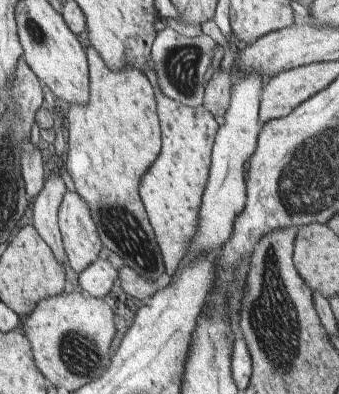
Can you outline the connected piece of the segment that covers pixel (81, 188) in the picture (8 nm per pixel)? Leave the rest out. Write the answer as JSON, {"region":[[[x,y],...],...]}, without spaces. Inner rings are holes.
{"region":[[[93,46],[86,48],[86,56],[88,57],[88,70],[90,75],[89,101],[83,105],[71,104],[67,112],[64,112],[65,117],[67,117],[67,123],[65,123],[65,125],[69,129],[69,152],[67,153],[66,169],[74,181],[76,192],[84,199],[84,202],[91,212],[93,223],[96,225],[98,236],[101,238],[102,244],[107,247],[107,249],[111,249],[115,255],[119,255],[121,259],[124,259],[126,265],[133,269],[134,272],[141,274],[141,277],[145,277],[146,280],[155,281],[163,275],[164,261],[162,253],[160,252],[160,247],[156,243],[156,235],[151,227],[144,203],[139,193],[140,179],[157,159],[162,146],[162,131],[160,130],[160,119],[157,111],[156,95],[153,92],[153,85],[151,85],[147,76],[145,76],[139,68],[135,68],[133,64],[125,64],[124,68],[120,70],[109,69],[99,55],[99,52]]]}

